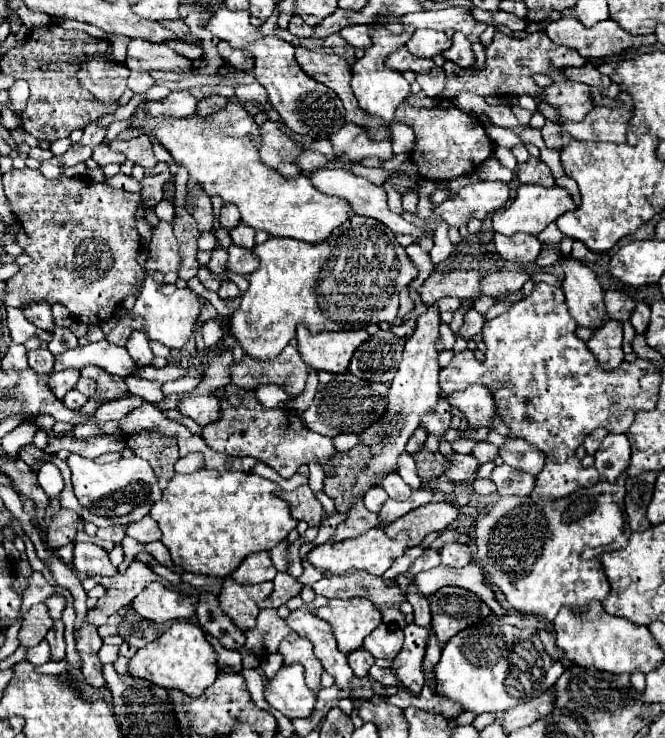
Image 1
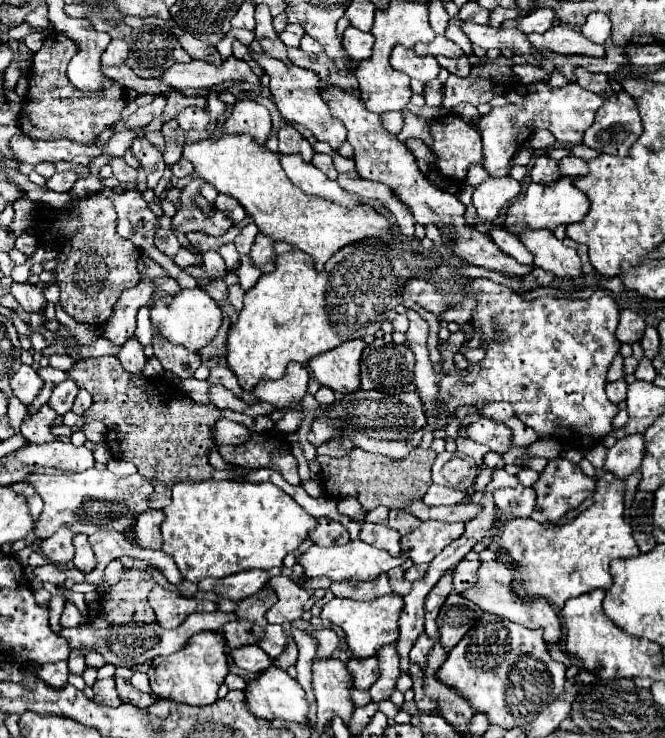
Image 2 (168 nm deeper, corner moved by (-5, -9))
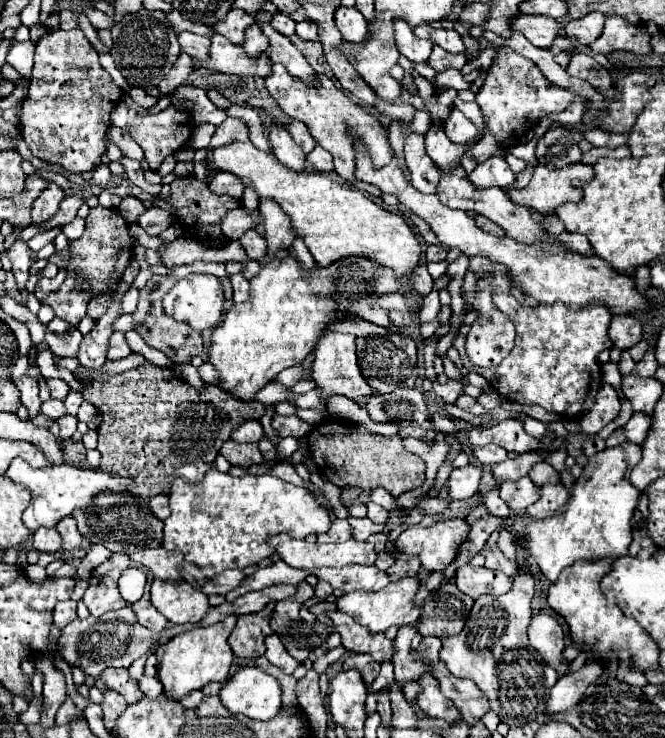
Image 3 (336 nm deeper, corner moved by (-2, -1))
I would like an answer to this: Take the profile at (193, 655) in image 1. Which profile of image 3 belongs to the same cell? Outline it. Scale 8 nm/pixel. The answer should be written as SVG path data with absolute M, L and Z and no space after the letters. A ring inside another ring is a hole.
M231 614L215 626L197 628L191 632L177 634L167 644L157 648L157 652L155 652L155 656L157 656L157 678L161 680L167 698L179 700L193 690L201 690L209 682L221 682L223 684L229 678L233 652L227 644L227 638L233 632L235 624L237 624L237 616Z

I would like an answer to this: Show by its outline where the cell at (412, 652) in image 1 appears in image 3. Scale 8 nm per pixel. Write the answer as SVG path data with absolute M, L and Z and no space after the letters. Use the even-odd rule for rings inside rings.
M425 674L421 680L419 680L423 692L419 694L417 698L417 704L419 708L431 716L431 718L445 718L447 722L457 722L461 720L461 714L459 710L451 704L451 700L447 700L441 690L439 690L439 682L431 676L431 674Z

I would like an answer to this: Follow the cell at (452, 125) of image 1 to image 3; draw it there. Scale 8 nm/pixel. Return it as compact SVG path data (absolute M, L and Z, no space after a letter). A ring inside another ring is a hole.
M455 106L451 110L451 114L449 114L443 130L445 130L447 138L451 142L457 142L457 144L467 144L467 142L475 140L477 134L479 134L477 126L459 108L455 108Z

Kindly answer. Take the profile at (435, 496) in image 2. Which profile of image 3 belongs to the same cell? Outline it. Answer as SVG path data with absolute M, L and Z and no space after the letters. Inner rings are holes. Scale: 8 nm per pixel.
M473 464L465 468L455 468L449 476L449 492L453 500L471 498L479 486L479 480L483 476L483 468L477 468Z

